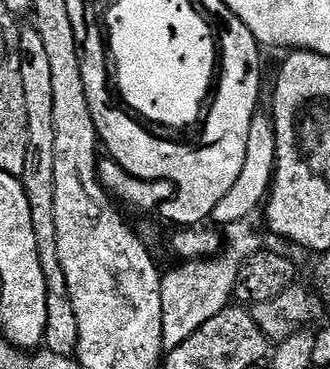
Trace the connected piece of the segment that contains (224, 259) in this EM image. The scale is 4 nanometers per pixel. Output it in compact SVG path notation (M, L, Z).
M256 211L245 215L244 219L239 219L235 223L224 226L223 239L225 246L217 256L179 263L179 266L169 272L166 270L161 275L162 343L164 350L170 351L177 348L185 339L189 339L193 332L199 330L201 326L213 319L213 316L230 306L232 302L230 299L237 291L233 281L236 281L238 270L241 269L240 264L263 249L261 231L263 232L264 225L265 223L260 212Z

